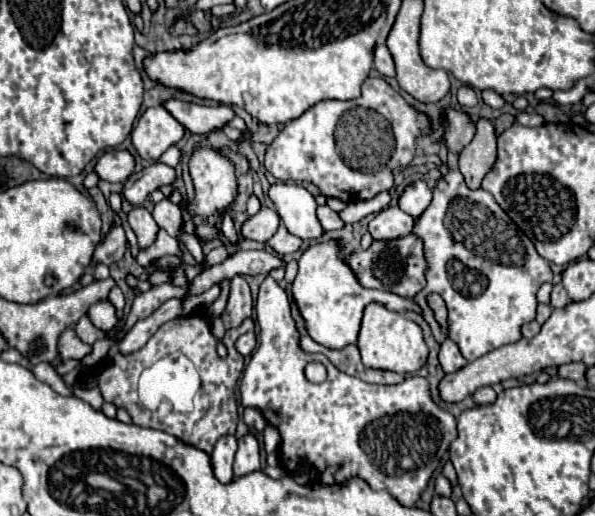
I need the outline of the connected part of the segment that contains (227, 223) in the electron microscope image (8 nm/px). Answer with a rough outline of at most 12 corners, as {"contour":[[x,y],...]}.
{"contour":[[232,218],[222,219],[226,242],[237,245],[240,241]]}

